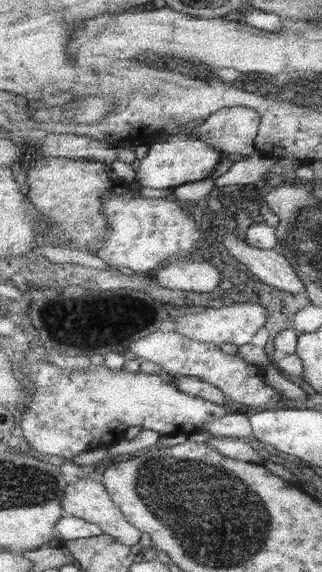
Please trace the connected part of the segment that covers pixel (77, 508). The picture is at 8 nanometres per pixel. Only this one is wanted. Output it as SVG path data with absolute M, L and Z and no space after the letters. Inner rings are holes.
M87 475L77 480L71 480L63 499L63 508L69 515L99 525L104 534L115 537L126 546L136 545L142 537L143 531L127 521L120 506L111 498L107 487L102 482L94 482Z

